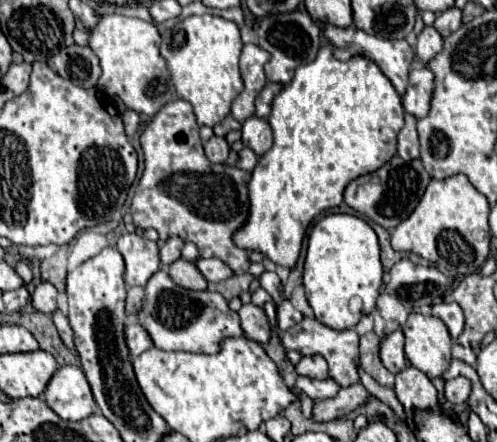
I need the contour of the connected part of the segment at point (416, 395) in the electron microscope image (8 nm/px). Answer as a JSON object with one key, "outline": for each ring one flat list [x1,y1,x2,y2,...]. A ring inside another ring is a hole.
{"outline":[[406,368,396,374,396,396,406,408,406,412,424,412,424,410,438,410,450,420,458,422,458,414,438,400,438,390,430,382,426,374,416,368]]}

